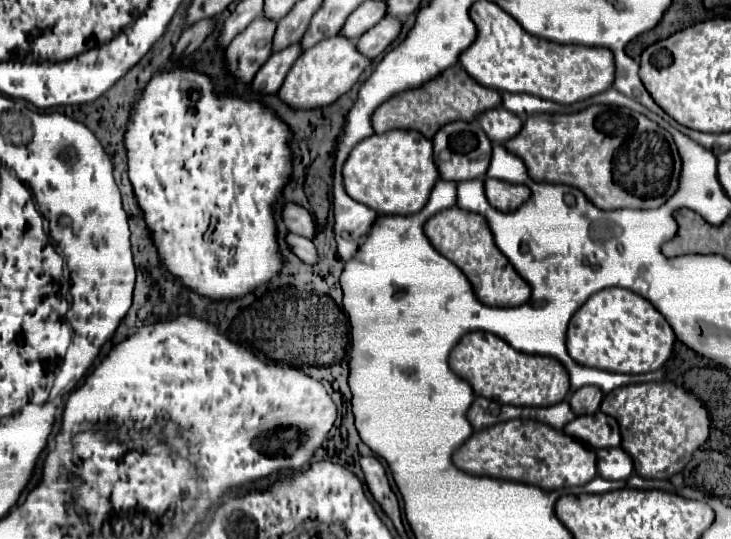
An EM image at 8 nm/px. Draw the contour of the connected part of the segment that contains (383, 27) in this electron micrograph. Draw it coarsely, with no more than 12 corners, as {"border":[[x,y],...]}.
{"border":[[385,16],[359,38],[359,52],[377,58],[401,34],[403,22]]}

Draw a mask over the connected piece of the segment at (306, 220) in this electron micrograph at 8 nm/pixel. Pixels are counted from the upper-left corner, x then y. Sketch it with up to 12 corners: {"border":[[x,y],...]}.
{"border":[[285,204],[289,232],[315,238],[317,224],[303,206]]}

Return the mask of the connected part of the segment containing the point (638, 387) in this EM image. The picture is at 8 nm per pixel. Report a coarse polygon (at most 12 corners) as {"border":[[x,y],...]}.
{"border":[[673,382],[623,386],[601,412],[635,474],[669,480],[709,438],[709,412]]}

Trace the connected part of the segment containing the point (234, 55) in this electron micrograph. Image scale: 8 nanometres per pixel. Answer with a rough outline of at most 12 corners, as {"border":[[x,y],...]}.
{"border":[[261,14],[227,46],[243,82],[273,52],[277,24]]}

